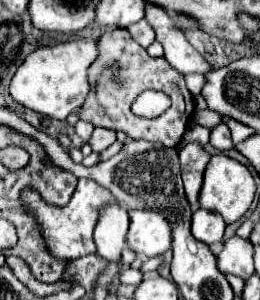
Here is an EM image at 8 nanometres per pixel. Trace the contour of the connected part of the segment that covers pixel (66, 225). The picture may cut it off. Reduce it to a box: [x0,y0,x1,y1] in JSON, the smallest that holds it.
[20,178,112,260]

